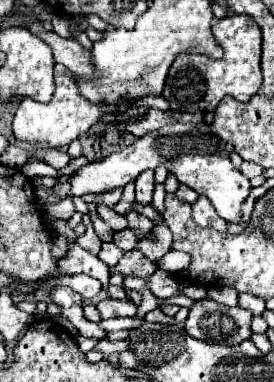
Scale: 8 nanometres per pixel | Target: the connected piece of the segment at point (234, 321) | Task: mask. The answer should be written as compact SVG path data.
M202 298L190 308L190 316L184 322L184 328L188 334L204 342L240 344L252 334L250 320L250 310L230 308L210 298Z

